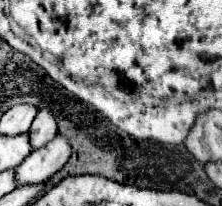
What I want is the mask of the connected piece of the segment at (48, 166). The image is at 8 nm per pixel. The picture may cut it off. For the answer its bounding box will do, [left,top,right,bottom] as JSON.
[16,135,70,185]

